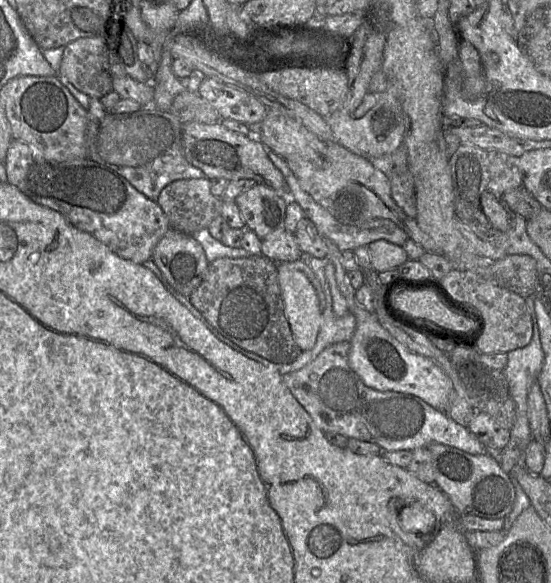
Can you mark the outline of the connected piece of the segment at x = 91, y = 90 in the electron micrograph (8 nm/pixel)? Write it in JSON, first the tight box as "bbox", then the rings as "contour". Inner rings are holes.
{"bbox":[56,38,112,99],"contour":[[[79,38],[68,43],[56,71],[60,79],[67,79],[90,98],[100,99],[112,91],[109,48],[100,38]]]}

